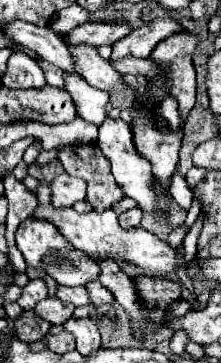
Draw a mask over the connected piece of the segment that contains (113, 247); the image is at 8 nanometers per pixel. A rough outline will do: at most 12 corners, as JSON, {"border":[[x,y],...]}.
{"border":[[38,190],[34,218],[74,248],[118,256],[142,274],[178,272],[176,250],[144,228],[124,230],[114,210],[78,214]]}

